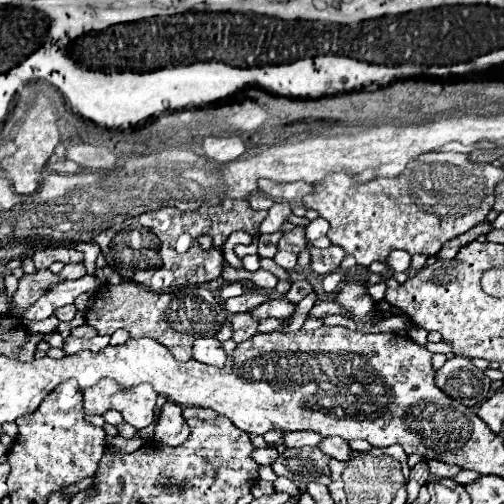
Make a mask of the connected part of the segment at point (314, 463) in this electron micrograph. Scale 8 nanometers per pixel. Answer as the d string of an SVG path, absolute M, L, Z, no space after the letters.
M316 446L288 448L278 456L276 466L272 464L272 470L276 476L286 476L298 486L304 486L308 482L330 484L328 462L330 458L324 456Z

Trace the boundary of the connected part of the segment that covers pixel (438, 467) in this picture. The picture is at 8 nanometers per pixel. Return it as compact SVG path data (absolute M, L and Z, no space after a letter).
M424 460L424 462L428 464L430 474L436 476L436 478L454 478L460 472L458 466L448 466L448 464L438 462L438 460Z

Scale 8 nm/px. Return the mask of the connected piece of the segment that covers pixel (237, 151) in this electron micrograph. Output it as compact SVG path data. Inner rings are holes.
M208 136L204 140L202 148L204 148L206 156L216 162L232 162L238 156L242 156L246 150L244 142L238 136L222 136L222 138Z

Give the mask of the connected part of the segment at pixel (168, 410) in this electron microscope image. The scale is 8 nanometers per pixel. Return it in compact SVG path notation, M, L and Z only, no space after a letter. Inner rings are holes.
M168 400L162 406L160 418L158 418L158 424L154 430L154 438L162 444L178 446L188 438L188 434L190 434L190 430L188 430L186 420L182 418L182 408Z

